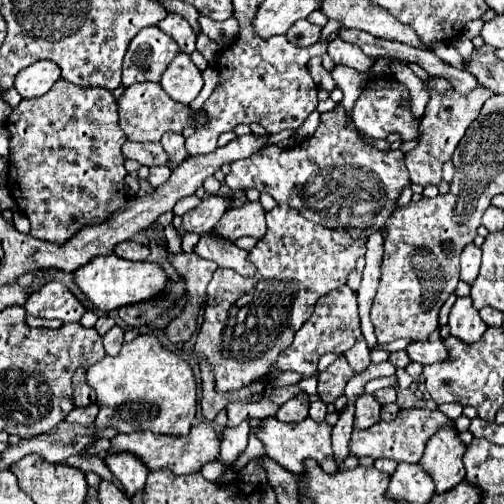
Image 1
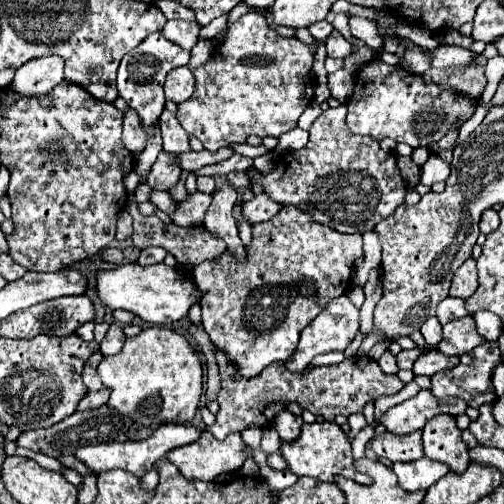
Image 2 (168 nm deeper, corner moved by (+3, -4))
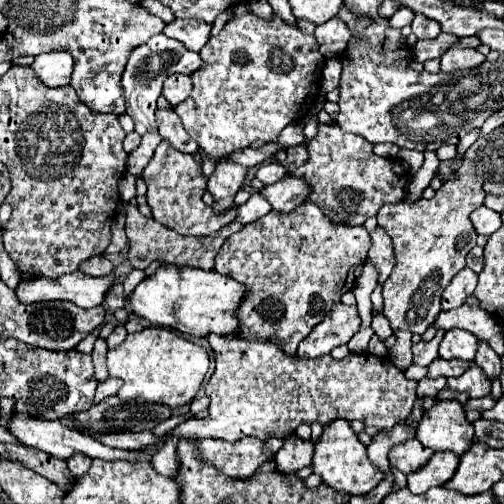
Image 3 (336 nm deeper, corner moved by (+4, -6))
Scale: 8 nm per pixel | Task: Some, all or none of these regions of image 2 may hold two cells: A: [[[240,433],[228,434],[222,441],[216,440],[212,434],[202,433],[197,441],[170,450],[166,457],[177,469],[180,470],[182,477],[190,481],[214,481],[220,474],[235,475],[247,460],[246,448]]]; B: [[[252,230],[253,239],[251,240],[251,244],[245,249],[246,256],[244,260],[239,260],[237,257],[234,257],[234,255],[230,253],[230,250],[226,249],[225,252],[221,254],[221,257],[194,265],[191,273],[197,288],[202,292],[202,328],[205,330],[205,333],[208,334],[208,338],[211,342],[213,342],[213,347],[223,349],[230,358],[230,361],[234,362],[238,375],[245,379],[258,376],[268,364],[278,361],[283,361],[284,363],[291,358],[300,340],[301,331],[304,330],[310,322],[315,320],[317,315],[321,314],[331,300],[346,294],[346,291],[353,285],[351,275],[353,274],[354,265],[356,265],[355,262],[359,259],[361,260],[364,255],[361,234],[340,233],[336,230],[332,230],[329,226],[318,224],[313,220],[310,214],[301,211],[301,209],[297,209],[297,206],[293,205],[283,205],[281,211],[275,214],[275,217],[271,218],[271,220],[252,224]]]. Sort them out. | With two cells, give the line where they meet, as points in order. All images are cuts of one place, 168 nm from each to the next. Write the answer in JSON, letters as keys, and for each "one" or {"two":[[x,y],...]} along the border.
{"A":"one","B":"one"}

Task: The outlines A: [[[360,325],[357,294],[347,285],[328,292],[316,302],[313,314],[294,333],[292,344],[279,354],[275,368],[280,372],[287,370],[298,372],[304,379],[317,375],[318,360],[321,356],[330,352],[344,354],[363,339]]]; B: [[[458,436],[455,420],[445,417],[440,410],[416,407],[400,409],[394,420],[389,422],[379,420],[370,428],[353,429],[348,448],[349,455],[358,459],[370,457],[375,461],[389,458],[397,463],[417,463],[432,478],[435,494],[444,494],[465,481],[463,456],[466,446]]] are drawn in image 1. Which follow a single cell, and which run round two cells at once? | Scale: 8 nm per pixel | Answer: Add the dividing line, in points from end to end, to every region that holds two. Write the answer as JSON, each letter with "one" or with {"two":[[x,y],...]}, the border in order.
{"A":"one","B":{"two":[[456,431],[450,426],[441,427],[426,442],[423,454],[417,463]]}}

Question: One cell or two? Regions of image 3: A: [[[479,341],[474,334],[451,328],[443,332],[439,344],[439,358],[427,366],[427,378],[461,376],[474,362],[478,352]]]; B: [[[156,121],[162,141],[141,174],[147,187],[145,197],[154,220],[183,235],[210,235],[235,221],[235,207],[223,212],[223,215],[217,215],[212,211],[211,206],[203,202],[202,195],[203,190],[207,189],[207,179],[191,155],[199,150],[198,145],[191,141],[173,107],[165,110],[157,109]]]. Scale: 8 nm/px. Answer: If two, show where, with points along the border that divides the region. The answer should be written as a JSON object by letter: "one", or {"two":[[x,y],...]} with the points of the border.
{"A":{"two":[[439,358],[464,359],[470,363]]},"B":{"two":[[162,139],[167,141],[176,150],[190,154]]}}

